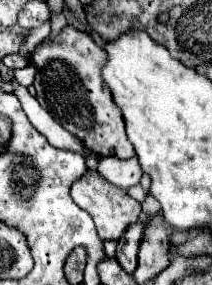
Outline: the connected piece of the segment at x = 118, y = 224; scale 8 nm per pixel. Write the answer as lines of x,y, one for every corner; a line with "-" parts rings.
97,172
81,176
71,186
71,198
75,200
77,206
89,210
91,218
95,220
97,232
101,234
101,240
119,240
125,234
127,226
137,224
141,220
141,202
127,196
125,190
117,190
115,186
109,186
109,182
105,182

